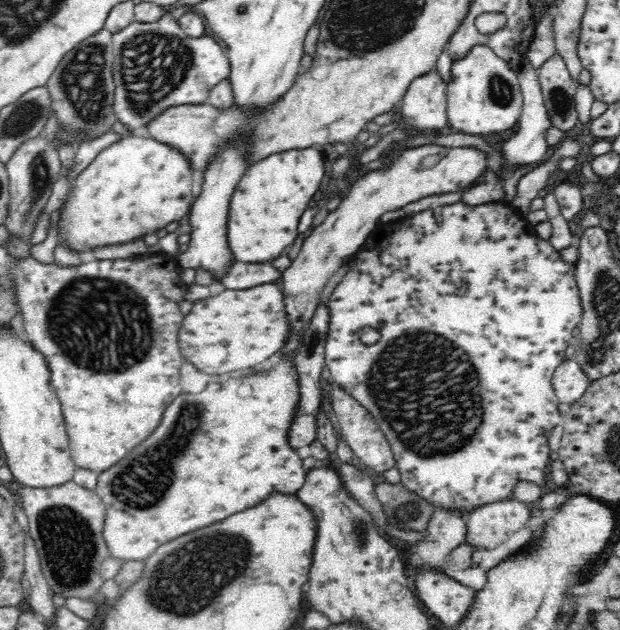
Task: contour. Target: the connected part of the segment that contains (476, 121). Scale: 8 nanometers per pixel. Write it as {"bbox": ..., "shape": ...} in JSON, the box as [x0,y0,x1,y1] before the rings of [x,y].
{"bbox":[446,46,523,135],"shape":[[[474,46],[468,55],[453,62],[452,77],[446,95],[448,125],[460,133],[469,135],[499,135],[511,127],[516,127],[522,113],[523,96],[517,72],[507,68],[507,64],[497,58],[495,52],[486,46]]]}

